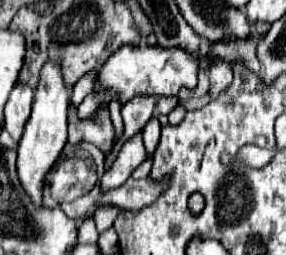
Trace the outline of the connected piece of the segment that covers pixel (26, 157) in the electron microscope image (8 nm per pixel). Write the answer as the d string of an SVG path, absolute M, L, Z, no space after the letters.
M47 61L41 69L39 85L33 97L33 111L25 125L23 137L19 141L19 157L17 157L17 173L21 185L25 187L27 195L35 205L41 205L41 189L43 179L49 173L51 165L57 161L63 145L67 143L67 109L71 103L71 95L65 87L61 65L55 61Z

